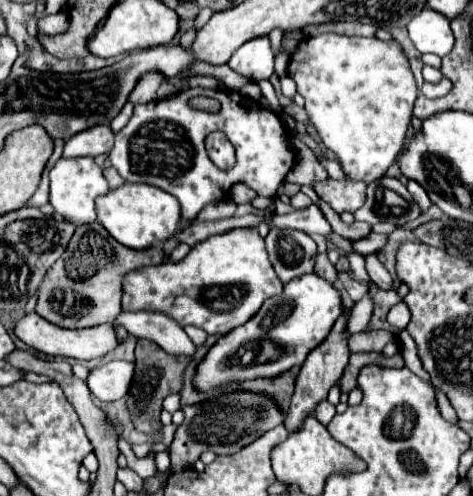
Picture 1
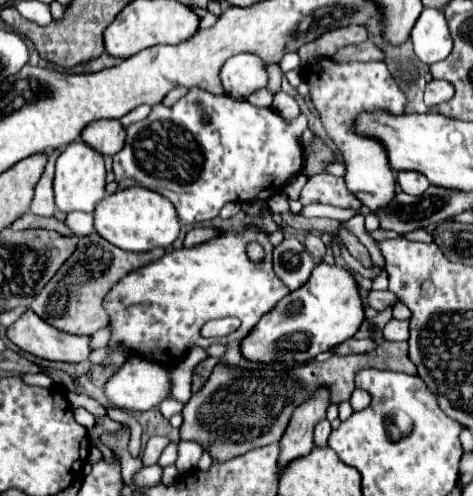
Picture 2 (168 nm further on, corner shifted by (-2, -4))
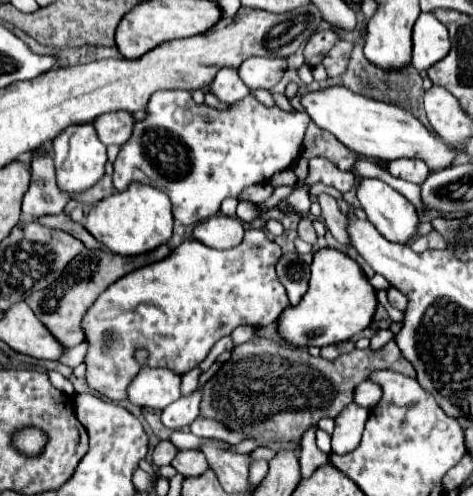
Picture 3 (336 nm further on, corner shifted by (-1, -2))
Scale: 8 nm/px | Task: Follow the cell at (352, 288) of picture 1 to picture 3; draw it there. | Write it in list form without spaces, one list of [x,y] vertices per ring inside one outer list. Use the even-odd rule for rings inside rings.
[[[390,287],[390,289],[388,289],[388,301],[390,301],[392,307],[396,307],[396,309],[400,309],[400,311],[406,311],[408,299],[406,299],[406,295],[400,293],[396,287]]]

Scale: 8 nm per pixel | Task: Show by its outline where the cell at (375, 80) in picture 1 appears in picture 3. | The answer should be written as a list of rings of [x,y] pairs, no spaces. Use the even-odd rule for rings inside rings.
[[[360,179],[358,183],[358,201],[362,205],[362,209],[366,211],[368,219],[372,221],[372,225],[380,231],[380,235],[392,243],[404,243],[410,245],[416,237],[418,237],[418,215],[414,205],[400,195],[396,189],[388,187],[386,183],[378,181],[378,179]]]

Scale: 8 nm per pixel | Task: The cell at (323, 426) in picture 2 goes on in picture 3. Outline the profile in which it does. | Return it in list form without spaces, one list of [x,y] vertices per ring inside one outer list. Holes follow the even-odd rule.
[[[312,427],[312,431],[306,431],[304,439],[302,439],[302,453],[300,453],[300,475],[302,475],[302,479],[308,479],[316,469],[320,469],[322,465],[328,463],[328,455],[316,447],[314,435],[316,435],[316,427]]]

